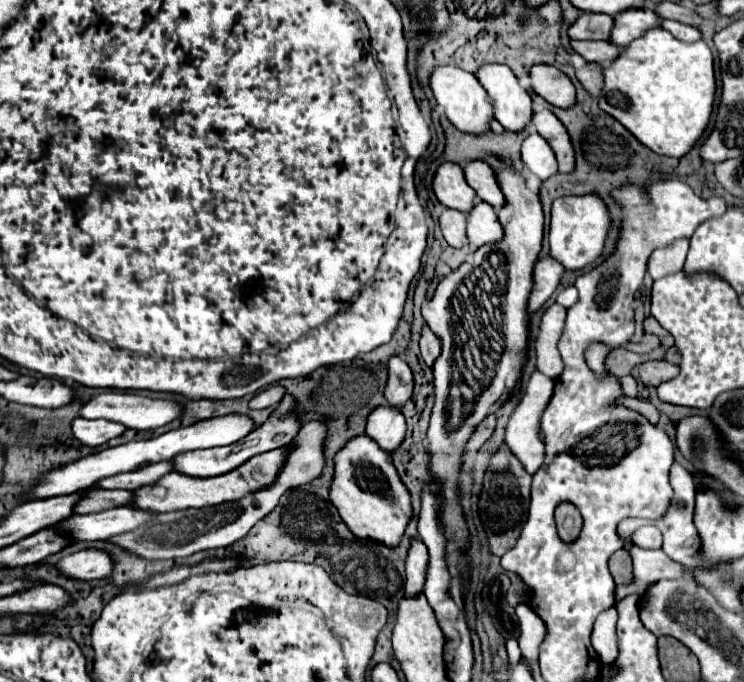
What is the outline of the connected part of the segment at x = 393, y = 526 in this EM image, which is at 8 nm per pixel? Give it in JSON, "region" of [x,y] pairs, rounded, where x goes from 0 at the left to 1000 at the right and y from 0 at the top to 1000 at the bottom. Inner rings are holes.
{"region":[[[495,638],[476,641],[454,661],[444,735],[481,790],[503,790],[519,802],[535,802],[556,755],[548,714],[540,708],[532,685],[522,673],[522,664],[513,661]]]}

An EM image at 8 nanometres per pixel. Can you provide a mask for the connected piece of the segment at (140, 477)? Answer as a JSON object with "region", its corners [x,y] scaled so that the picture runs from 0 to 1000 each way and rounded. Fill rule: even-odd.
{"region":[[[231,676],[204,679],[202,685],[191,685],[185,691],[161,694],[161,696],[137,702],[137,705],[132,705],[132,714],[134,717],[172,717],[172,720],[183,720],[188,714],[196,714],[202,708],[210,708],[212,702],[218,702],[220,696],[226,696],[228,691],[234,691]]]}

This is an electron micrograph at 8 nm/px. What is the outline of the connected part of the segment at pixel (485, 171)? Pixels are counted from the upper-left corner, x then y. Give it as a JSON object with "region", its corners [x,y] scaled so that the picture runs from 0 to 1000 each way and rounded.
{"region":[[[632,236],[624,245],[624,257],[626,257],[629,271],[640,280],[640,286],[648,295],[659,298],[664,306],[675,306],[680,301],[680,292],[669,271],[667,254],[653,236]]]}

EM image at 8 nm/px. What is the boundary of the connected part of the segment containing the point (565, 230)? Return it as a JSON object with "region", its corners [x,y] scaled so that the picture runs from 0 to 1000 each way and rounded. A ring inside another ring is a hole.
{"region":[[[804,283],[750,289],[742,298],[739,374],[750,380],[761,394],[769,394],[769,397],[785,394],[809,374],[820,333],[823,333],[820,309]]]}

